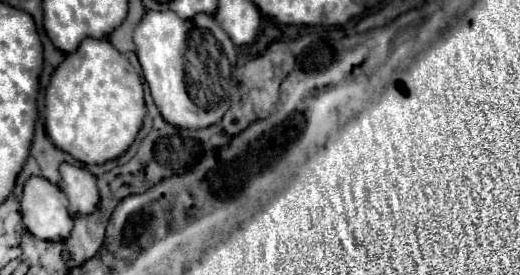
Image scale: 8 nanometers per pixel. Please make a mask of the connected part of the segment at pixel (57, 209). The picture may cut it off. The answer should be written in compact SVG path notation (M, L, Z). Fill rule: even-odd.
M29 177L23 187L21 215L25 227L45 241L65 241L73 219L67 211L65 193L43 177Z

